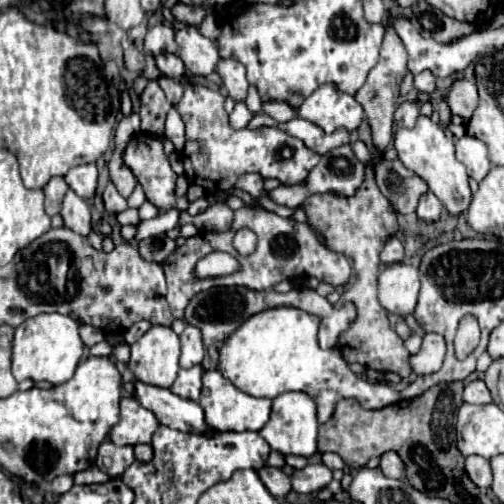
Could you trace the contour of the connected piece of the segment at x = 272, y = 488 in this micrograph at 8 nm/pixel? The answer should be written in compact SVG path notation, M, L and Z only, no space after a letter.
M263 466L263 468L259 470L259 478L263 480L263 484L267 486L267 490L269 490L277 500L283 500L283 498L291 492L291 478L289 478L281 468Z

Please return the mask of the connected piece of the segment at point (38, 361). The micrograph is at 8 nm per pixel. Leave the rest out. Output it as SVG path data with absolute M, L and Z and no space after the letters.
M39 314L15 328L13 338L13 376L17 382L31 378L33 382L47 380L63 384L73 374L83 356L83 342L79 338L79 322L63 314Z

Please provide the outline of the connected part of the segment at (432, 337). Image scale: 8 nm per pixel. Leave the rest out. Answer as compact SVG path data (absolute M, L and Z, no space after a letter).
M425 334L423 346L411 356L411 368L417 374L433 374L441 368L445 358L445 338L441 334Z

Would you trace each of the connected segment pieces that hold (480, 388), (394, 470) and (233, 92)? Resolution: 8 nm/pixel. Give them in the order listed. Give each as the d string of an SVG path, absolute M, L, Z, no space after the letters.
M475 380L475 382L469 382L465 386L463 400L469 402L469 404L489 404L491 402L491 394L489 394L489 390L487 390L483 380Z
M385 452L381 456L379 468L389 478L401 478L403 476L403 462L401 462L401 458L395 452Z
M233 58L229 60L219 60L217 64L217 74L223 80L223 88L227 90L229 98L235 102L243 102L247 98L247 76L245 76L245 66Z

